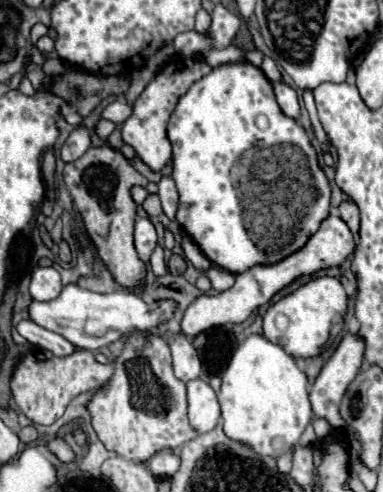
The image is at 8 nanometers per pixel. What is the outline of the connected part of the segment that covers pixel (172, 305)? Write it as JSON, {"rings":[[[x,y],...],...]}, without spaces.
{"rings":[[[66,285],[62,293],[52,301],[46,301],[46,303],[32,301],[30,319],[44,329],[60,333],[62,337],[66,337],[70,343],[74,343],[80,349],[96,351],[104,345],[118,341],[124,335],[132,335],[134,331],[142,331],[146,335],[154,333],[162,323],[172,319],[176,309],[178,309],[178,303],[174,299],[158,299],[158,301],[146,303],[142,295],[126,290],[100,294],[80,289],[78,285]]]}

